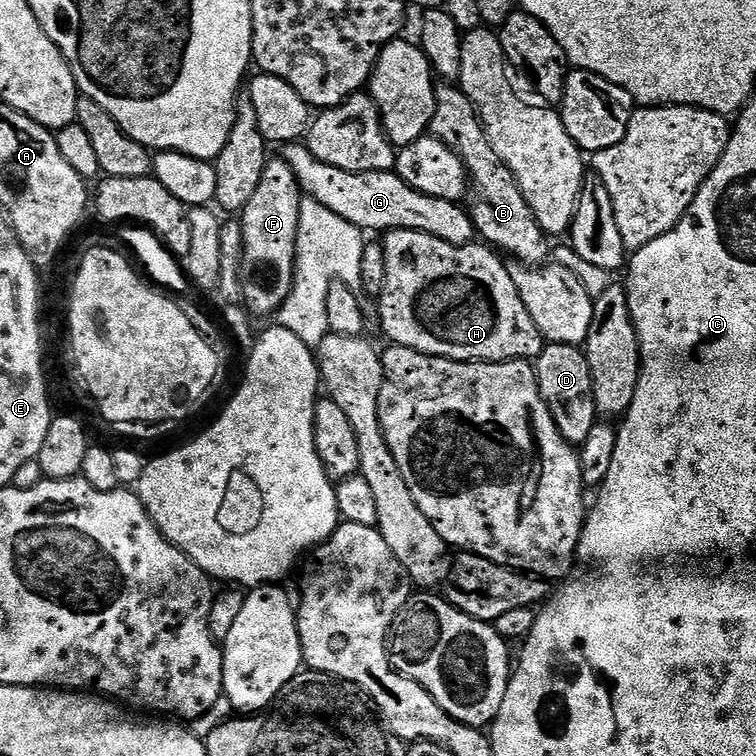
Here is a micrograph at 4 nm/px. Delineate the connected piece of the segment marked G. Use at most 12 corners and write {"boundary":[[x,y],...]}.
{"boundary":[[283,145],[301,193],[365,233],[451,244],[478,233],[467,207],[395,171],[338,170]]}

